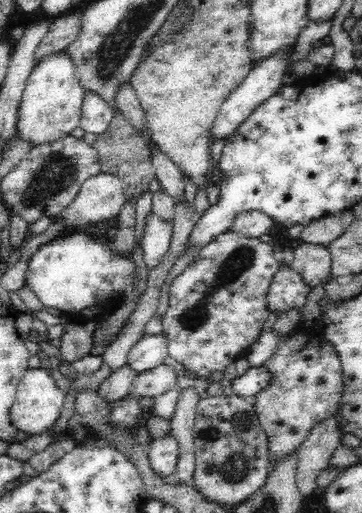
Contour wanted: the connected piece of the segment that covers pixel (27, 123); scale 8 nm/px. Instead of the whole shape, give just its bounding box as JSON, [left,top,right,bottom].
[17,50,85,147]

